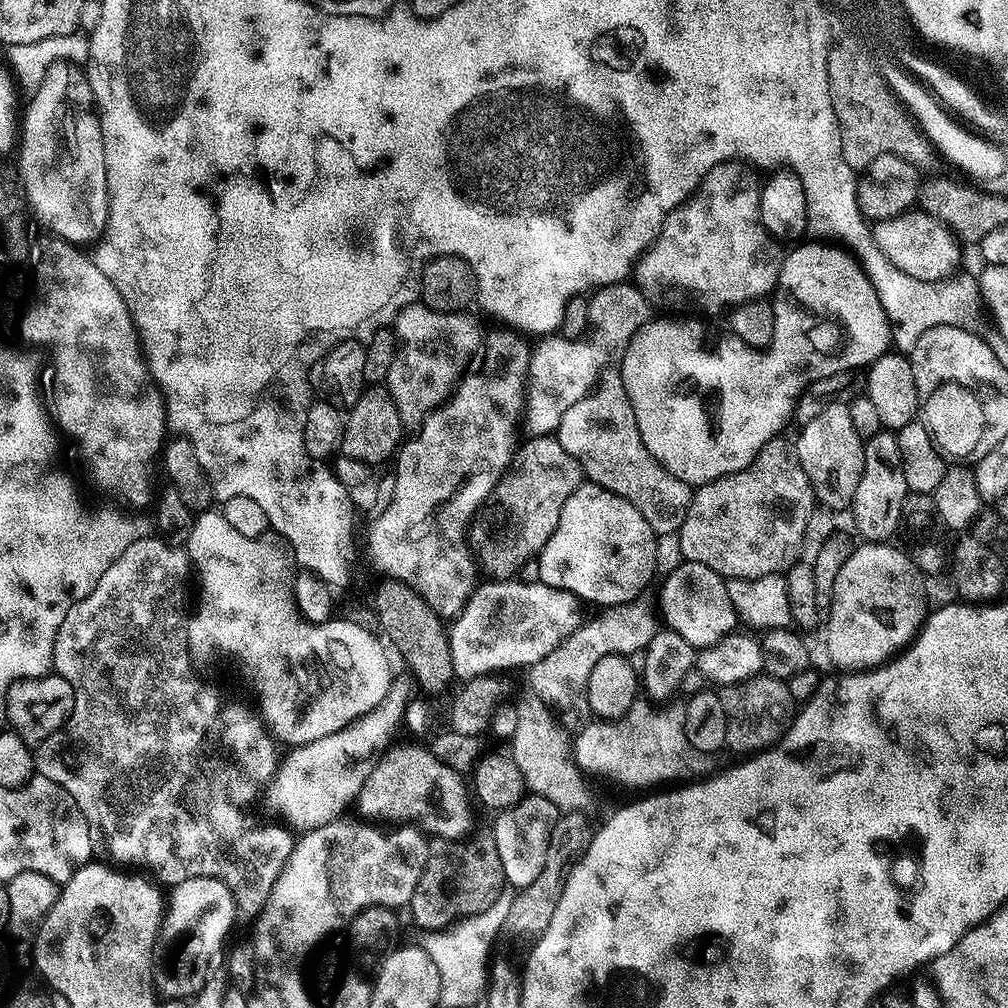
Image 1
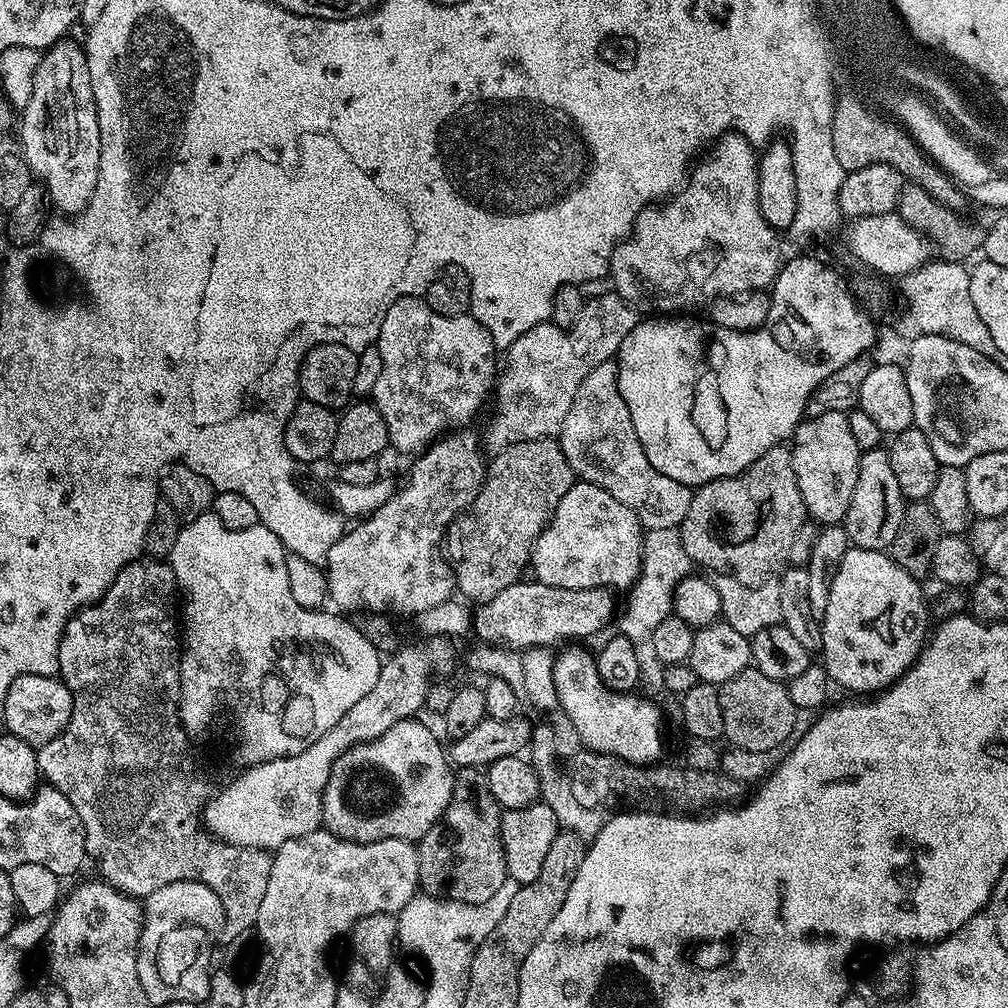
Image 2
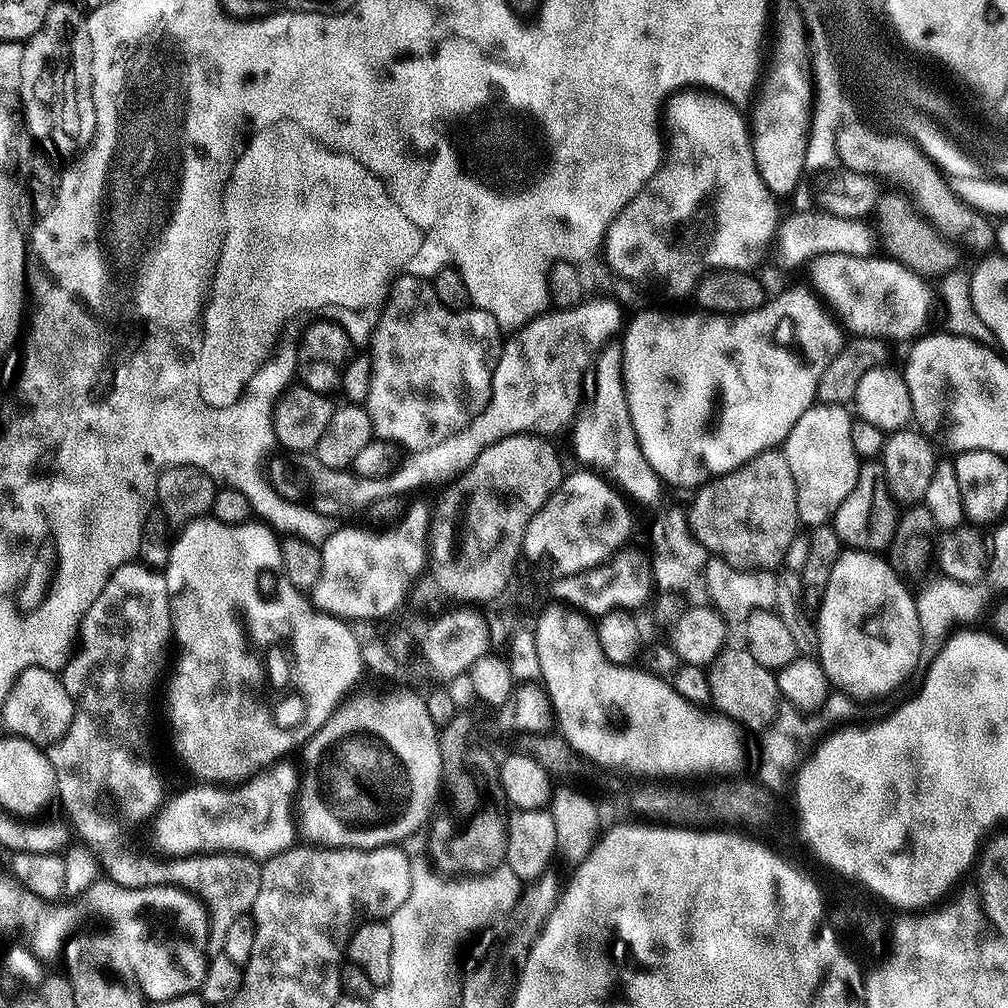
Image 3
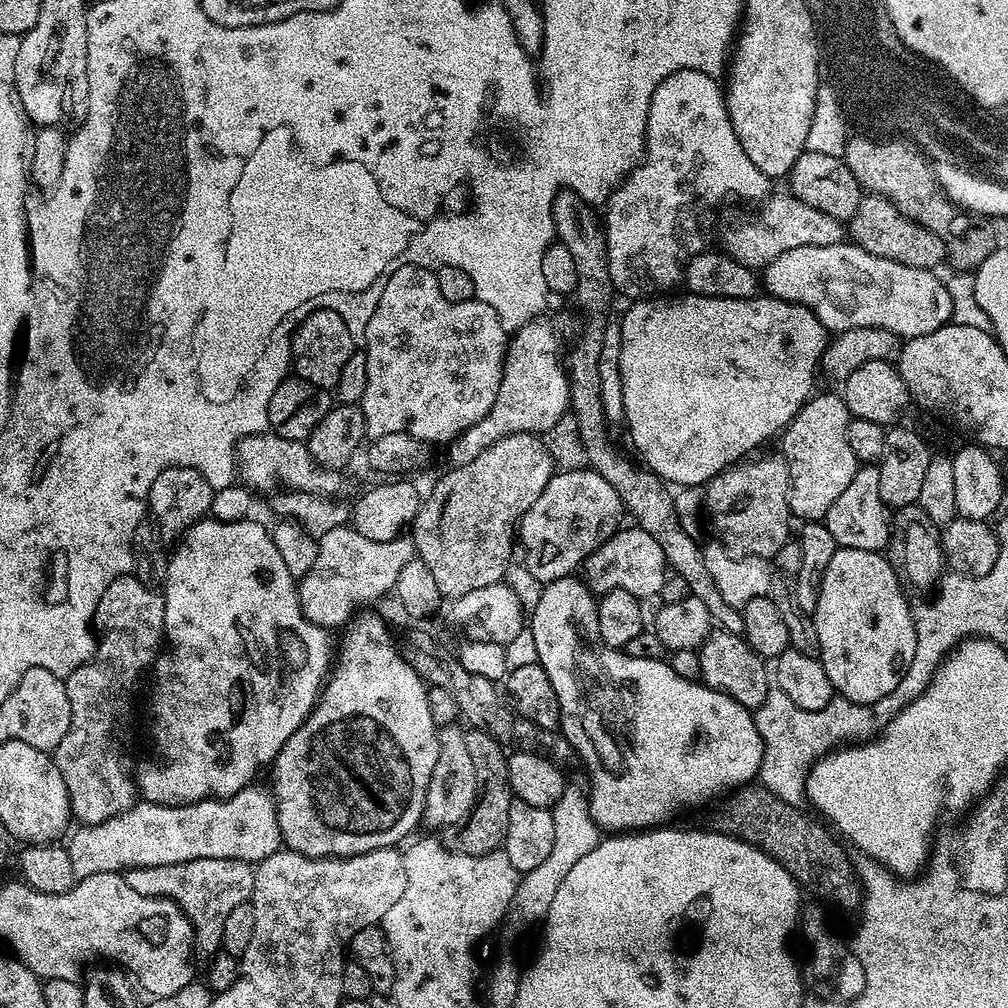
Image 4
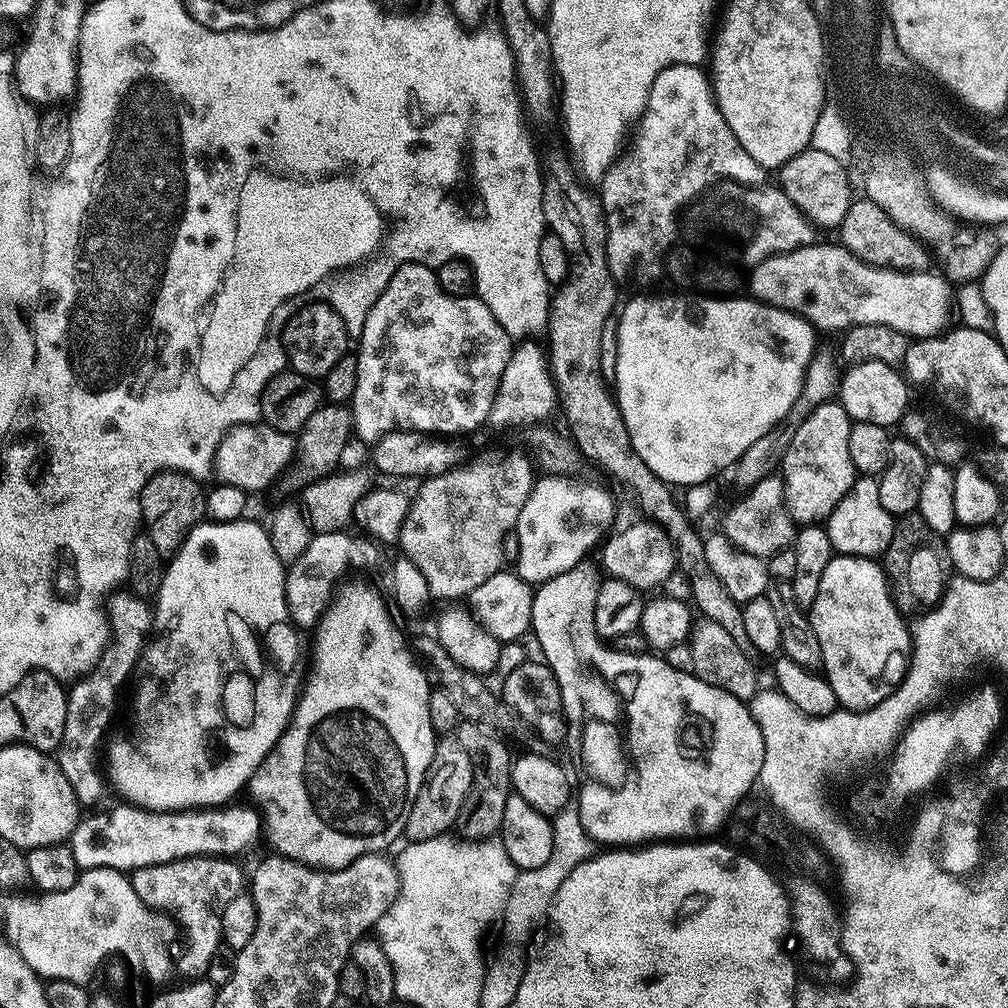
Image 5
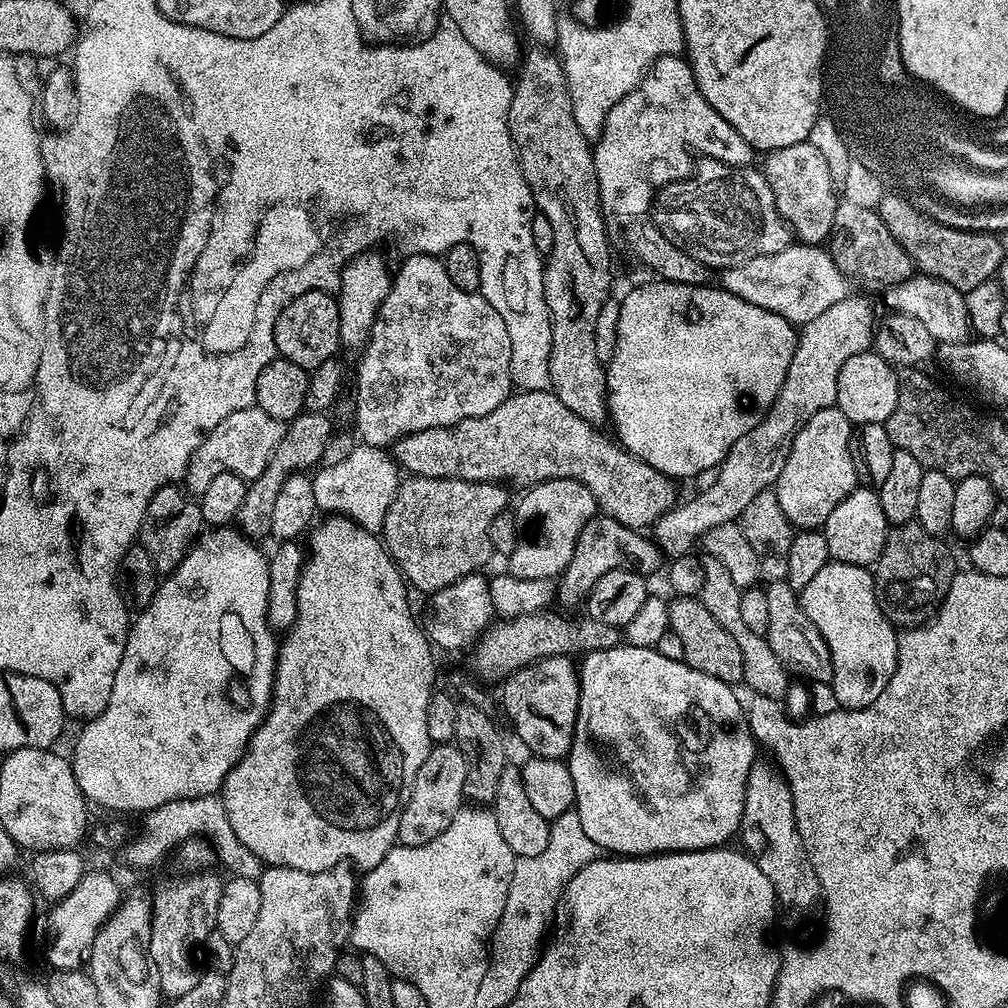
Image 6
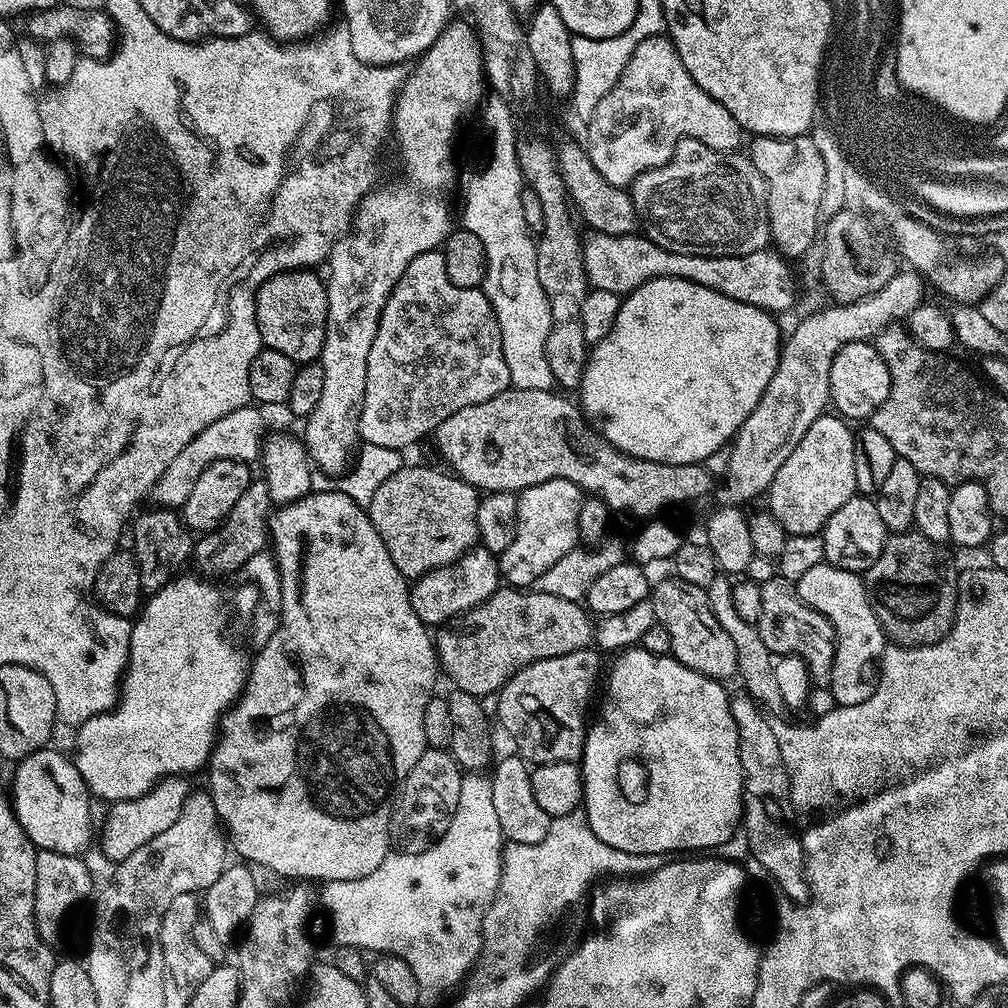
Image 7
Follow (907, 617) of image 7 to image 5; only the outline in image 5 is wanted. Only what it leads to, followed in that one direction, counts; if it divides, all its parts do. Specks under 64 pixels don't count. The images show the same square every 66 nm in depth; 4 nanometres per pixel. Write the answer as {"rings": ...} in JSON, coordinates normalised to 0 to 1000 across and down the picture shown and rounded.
{"rings":[[[911,510],[892,513],[883,542],[875,553],[875,563],[881,573],[889,604],[901,613],[929,602],[936,593],[937,584],[939,583],[942,574],[938,537],[929,532],[927,526],[923,526],[923,522],[919,522]]]}

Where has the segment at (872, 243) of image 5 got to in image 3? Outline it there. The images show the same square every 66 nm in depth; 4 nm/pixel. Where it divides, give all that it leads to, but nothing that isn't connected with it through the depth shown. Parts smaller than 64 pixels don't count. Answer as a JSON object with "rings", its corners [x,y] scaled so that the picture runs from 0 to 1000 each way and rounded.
{"rings":[[[888,188],[882,194],[876,194],[874,193],[867,202],[867,215],[869,214],[867,226],[872,237],[874,234],[878,244],[884,246],[888,257],[918,276],[926,276],[925,274],[937,276],[947,271],[953,247],[951,245],[948,247],[949,243],[943,237],[938,236],[933,227],[915,213],[913,206],[900,193]]]}

